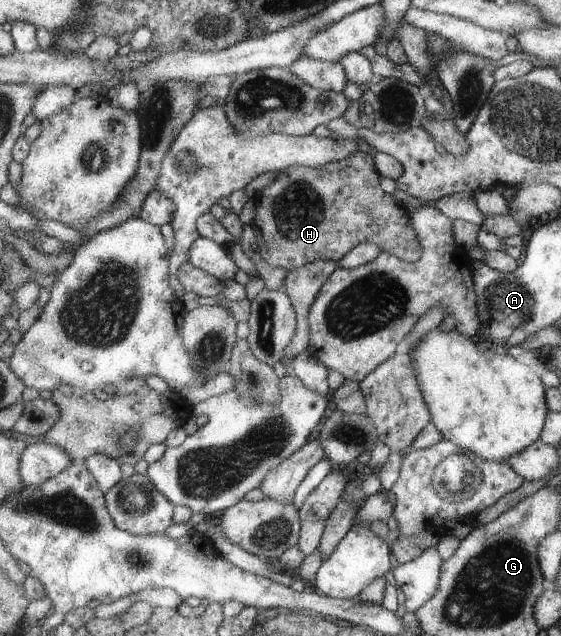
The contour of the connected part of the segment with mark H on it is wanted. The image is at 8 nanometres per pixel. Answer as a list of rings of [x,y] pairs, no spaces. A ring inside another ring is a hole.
[[[356,151],[346,160],[325,164],[323,167],[295,165],[278,171],[272,186],[262,190],[257,198],[256,216],[251,225],[258,235],[258,246],[262,258],[274,268],[292,272],[315,260],[339,262],[354,248],[364,242],[376,244],[382,253],[392,253],[402,260],[416,262],[424,254],[423,241],[417,228],[408,220],[408,213],[380,186],[382,175],[376,168],[375,156]]]

